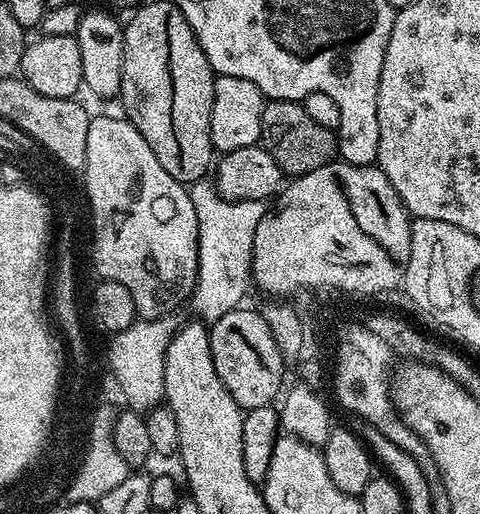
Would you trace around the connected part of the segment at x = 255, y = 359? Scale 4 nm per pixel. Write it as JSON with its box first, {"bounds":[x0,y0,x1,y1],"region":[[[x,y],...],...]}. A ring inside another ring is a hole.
{"bounds":[209,307,285,410],"region":[[[247,307],[235,308],[209,328],[213,366],[217,366],[217,378],[221,378],[233,402],[237,402],[244,410],[268,407],[272,403],[271,399],[275,395],[278,397],[284,387],[285,369],[283,355],[279,352],[278,344],[264,317]]]}

